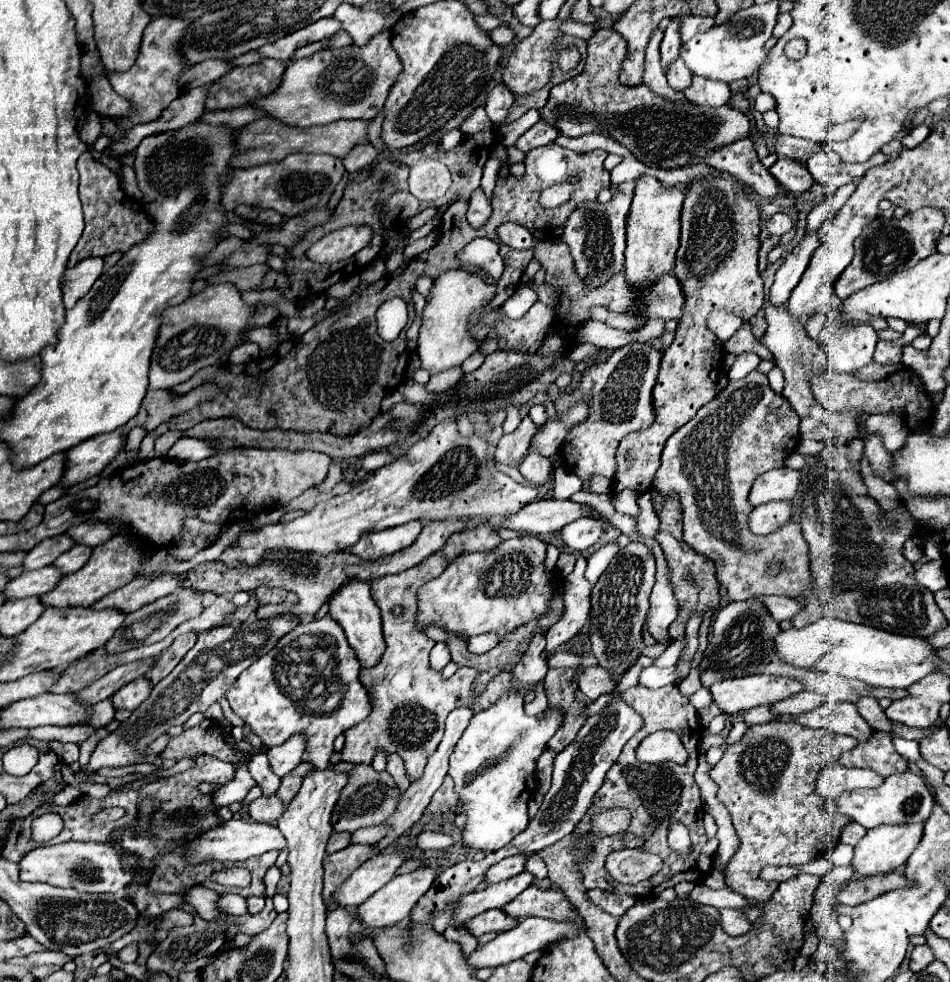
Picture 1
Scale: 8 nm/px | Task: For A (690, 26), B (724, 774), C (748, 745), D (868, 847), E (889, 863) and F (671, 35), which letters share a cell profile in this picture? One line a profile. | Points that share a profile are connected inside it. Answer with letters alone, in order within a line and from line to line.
A
B C
D E
F

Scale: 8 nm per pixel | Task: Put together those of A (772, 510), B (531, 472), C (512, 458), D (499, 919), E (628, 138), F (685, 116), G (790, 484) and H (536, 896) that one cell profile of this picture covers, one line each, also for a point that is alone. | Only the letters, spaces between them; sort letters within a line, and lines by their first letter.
A
B
C
D
E F
G
H

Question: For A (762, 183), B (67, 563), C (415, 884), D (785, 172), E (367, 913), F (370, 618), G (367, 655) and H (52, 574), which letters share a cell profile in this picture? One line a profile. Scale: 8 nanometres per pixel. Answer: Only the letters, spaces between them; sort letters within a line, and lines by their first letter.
A
B
C E
D
F G
H

